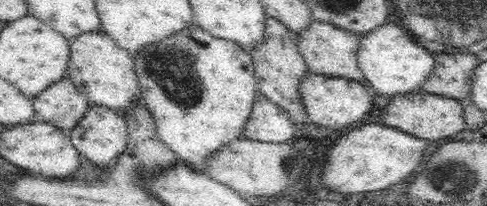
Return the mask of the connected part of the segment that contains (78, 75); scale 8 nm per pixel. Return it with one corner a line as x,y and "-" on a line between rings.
102,32
83,33
70,41
67,77
85,95
90,105
124,113
133,105
142,102
140,84
135,72
135,57
121,49
111,36

